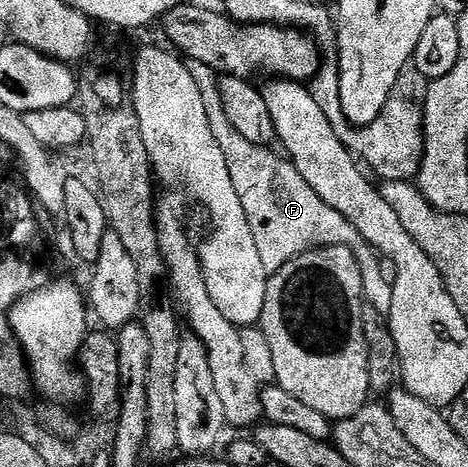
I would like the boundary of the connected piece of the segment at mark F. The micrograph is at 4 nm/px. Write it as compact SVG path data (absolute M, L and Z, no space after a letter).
M189 61L186 63L186 68L188 73L192 73L192 77L196 77L196 85L200 85L200 97L204 97L204 109L208 113L212 133L216 137L216 141L220 141L220 149L224 149L224 161L228 161L228 173L232 173L232 185L236 189L236 193L240 193L240 201L244 201L244 209L248 213L248 225L252 225L252 233L256 237L256 245L260 249L260 261L266 263L267 272L273 273L280 270L282 264L291 263L294 258L304 254L306 250L317 251L320 247L347 247L352 249L352 253L360 265L362 293L365 302L376 309L377 313L385 317L389 316L392 309L394 284L389 283L382 276L380 257L375 248L371 247L364 237L360 237L360 233L352 225L352 221L348 221L340 213L336 213L336 209L332 209L332 205L324 205L324 201L320 201L320 197L316 197L316 193L312 193L312 185L308 185L308 181L304 181L304 177L300 177L300 173L289 159L281 154L273 155L273 150L270 147L252 145L252 141L244 141L244 136L236 133L236 128L232 125L232 121L228 121L228 113L224 113L224 105L220 101L218 72L208 69L208 65L200 65L200 61Z

